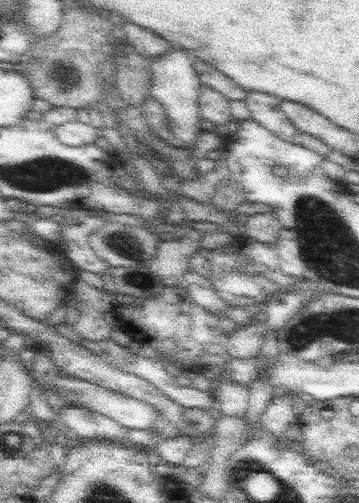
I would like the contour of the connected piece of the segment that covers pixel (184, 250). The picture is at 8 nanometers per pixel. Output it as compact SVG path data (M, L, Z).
M191 229L177 241L160 241L157 254L152 259L151 271L158 275L166 287L180 286L184 275L190 271L190 258L200 253L201 231Z

